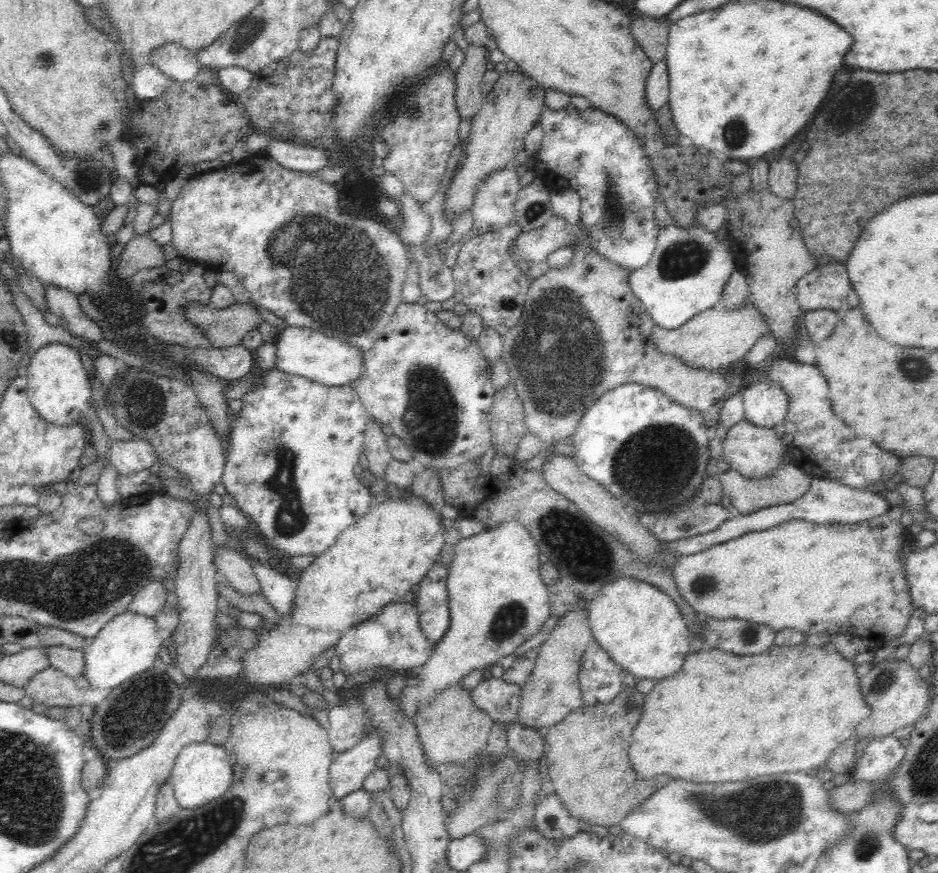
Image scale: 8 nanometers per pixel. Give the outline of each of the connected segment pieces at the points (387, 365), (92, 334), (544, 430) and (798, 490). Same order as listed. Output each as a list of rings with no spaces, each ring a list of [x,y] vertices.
[[[403,303],[392,315],[392,322],[380,340],[362,355],[363,371],[355,389],[370,420],[389,427],[424,468],[461,471],[491,448],[490,419],[495,394],[491,367],[478,349],[477,340],[467,338],[461,328],[447,328],[425,306]]]
[[[44,284],[44,288],[47,310],[62,319],[68,333],[92,343],[104,338],[102,328],[81,311],[78,296],[52,284]]]
[[[588,240],[575,241],[572,247],[575,253],[574,260],[572,260],[570,266],[566,266],[566,268],[562,269],[550,268],[544,276],[532,280],[524,304],[522,318],[520,318],[518,324],[516,324],[514,328],[510,328],[510,331],[503,336],[502,357],[506,366],[509,368],[509,375],[511,376],[512,385],[514,385],[514,389],[516,389],[516,393],[518,394],[518,399],[523,405],[526,430],[538,436],[547,448],[552,447],[560,441],[569,441],[570,437],[575,433],[580,419],[584,416],[584,413],[590,409],[590,406],[592,406],[594,402],[598,402],[606,392],[610,392],[610,389],[628,383],[636,383],[646,385],[650,388],[657,388],[677,404],[687,407],[688,409],[692,408],[700,411],[705,418],[705,423],[713,429],[713,427],[720,422],[718,412],[721,412],[724,402],[727,400],[726,389],[728,388],[728,377],[725,376],[722,370],[717,371],[716,369],[692,368],[672,355],[658,352],[649,338],[642,338],[638,331],[638,314],[643,311],[643,307],[636,299],[636,296],[632,293],[631,287],[629,286],[631,271],[625,270],[624,268],[613,264],[612,261],[605,260],[602,256],[599,256],[598,253],[590,247]]]
[[[791,461],[782,463],[769,477],[765,479],[746,479],[738,471],[728,469],[718,474],[721,480],[724,496],[730,499],[734,514],[748,514],[758,509],[776,506],[779,504],[788,504],[800,498],[811,485],[812,475],[802,471],[798,465]]]

